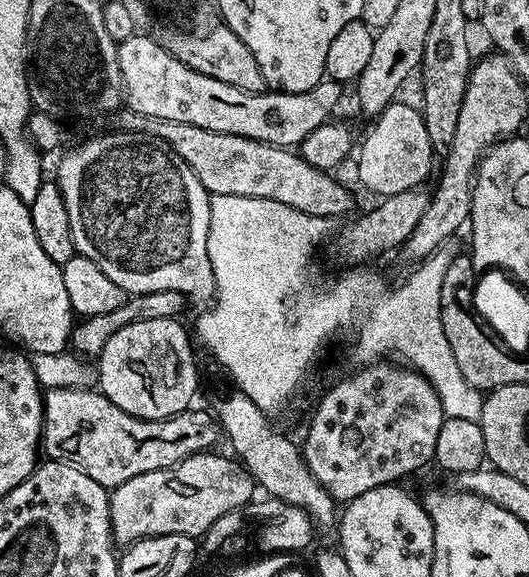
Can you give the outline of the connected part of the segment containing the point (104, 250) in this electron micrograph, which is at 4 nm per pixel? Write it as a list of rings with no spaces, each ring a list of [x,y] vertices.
[[[90,138],[87,142],[79,144],[75,150],[70,150],[58,162],[58,175],[56,181],[60,192],[64,196],[64,208],[68,208],[68,224],[72,228],[72,240],[74,249],[79,254],[83,254],[112,284],[120,284],[120,288],[126,291],[127,295],[147,294],[148,292],[160,292],[161,290],[175,290],[185,294],[187,299],[198,302],[209,303],[215,297],[214,273],[212,264],[206,255],[206,245],[208,244],[208,224],[210,223],[210,194],[207,193],[200,180],[197,179],[192,168],[185,163],[171,146],[163,141],[157,140],[138,140],[134,147],[122,142],[119,146],[110,146],[106,138]]]

